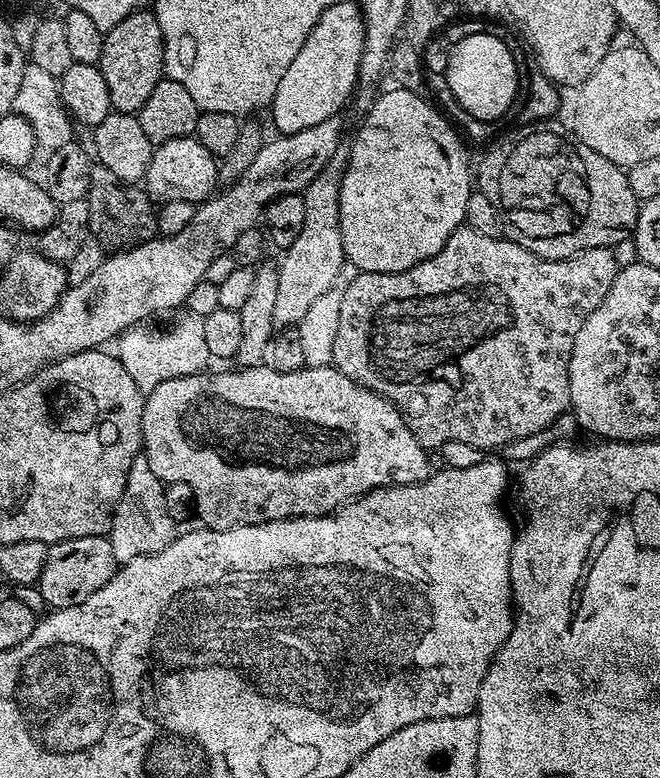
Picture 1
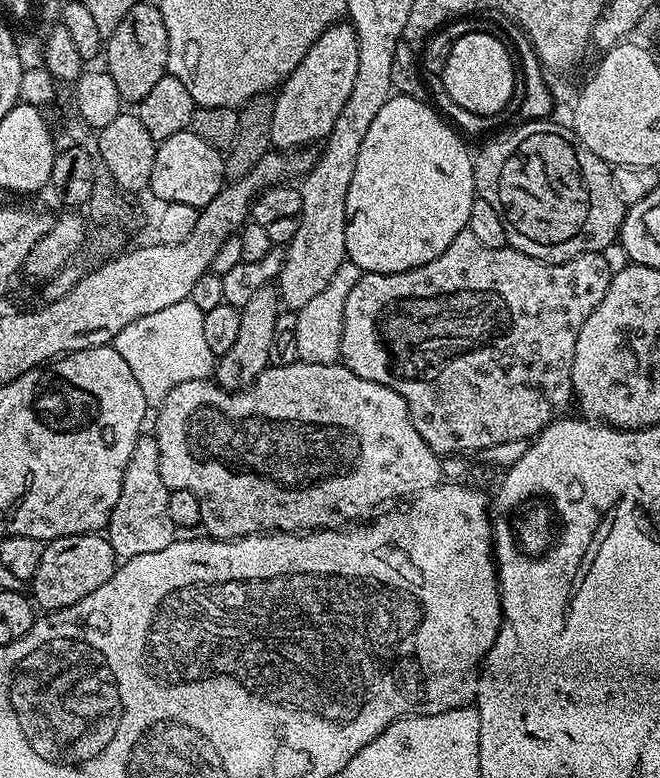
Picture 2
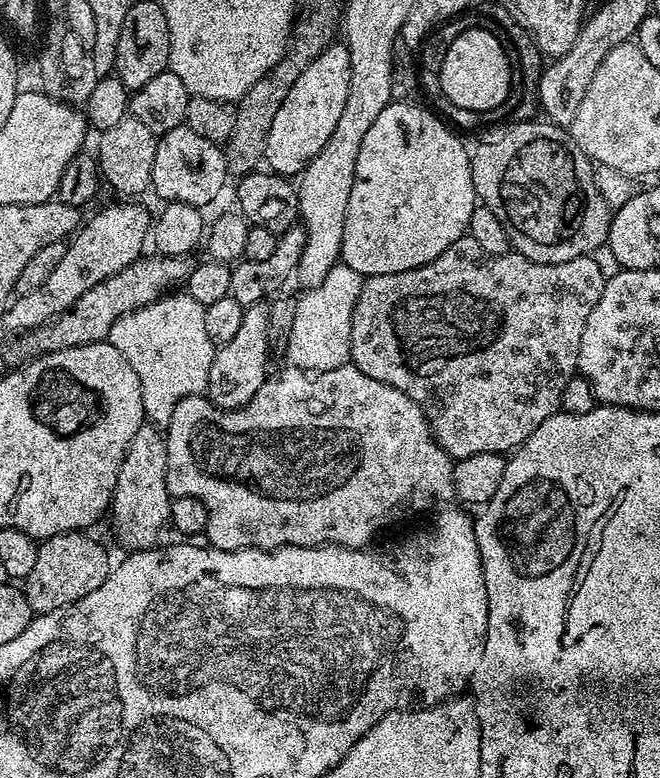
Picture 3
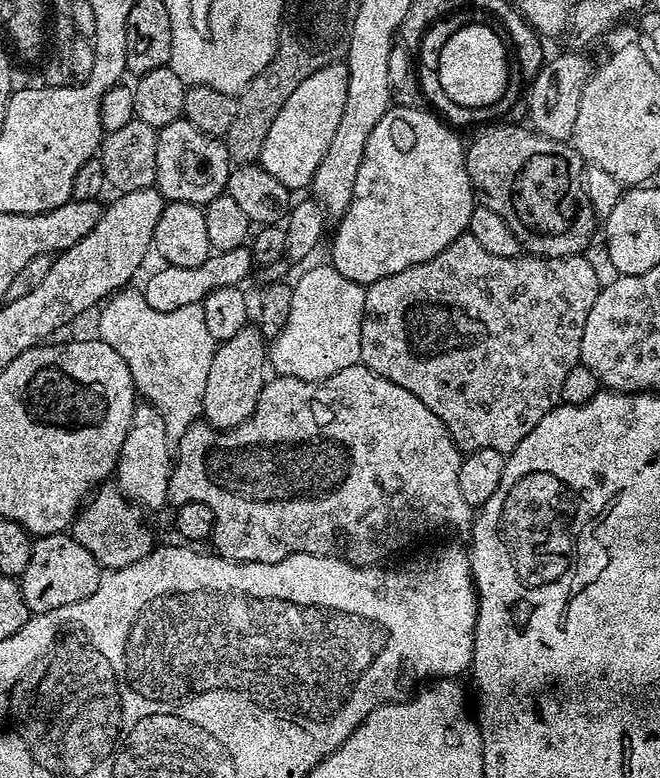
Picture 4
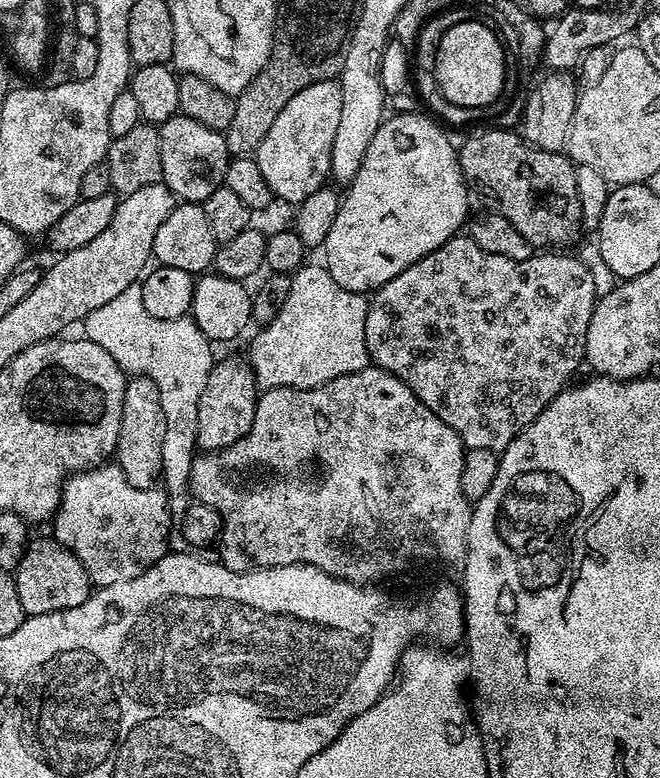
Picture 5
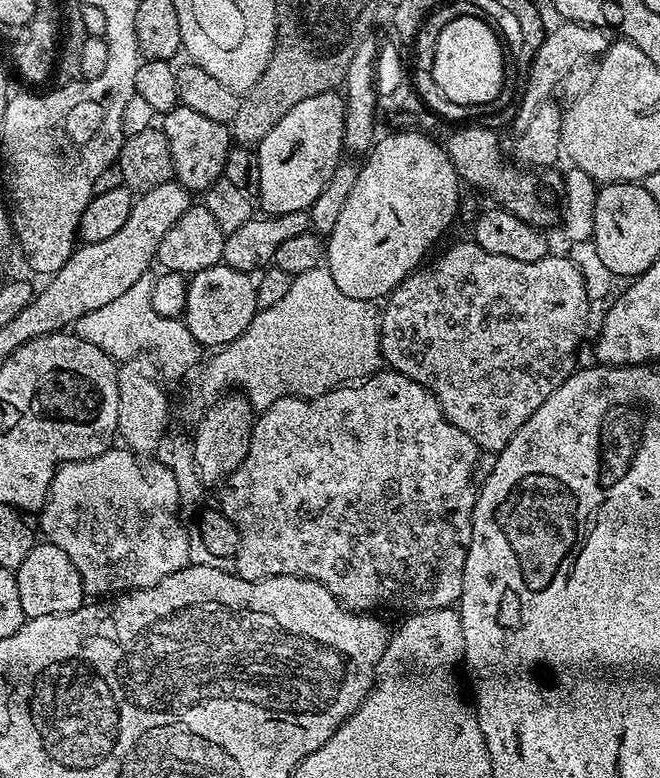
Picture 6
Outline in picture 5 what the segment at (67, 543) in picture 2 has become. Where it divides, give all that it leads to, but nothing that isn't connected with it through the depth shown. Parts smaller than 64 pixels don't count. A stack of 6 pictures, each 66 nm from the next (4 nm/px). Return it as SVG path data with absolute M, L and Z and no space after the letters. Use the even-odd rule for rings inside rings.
M55 538L47 539L33 539L29 543L26 554L22 554L22 562L18 562L14 573L18 586L18 599L22 602L25 616L50 614L54 610L70 610L70 606L82 606L82 602L86 602L86 598L94 591L92 579L88 577L88 571L84 569L80 559L65 544L58 543Z

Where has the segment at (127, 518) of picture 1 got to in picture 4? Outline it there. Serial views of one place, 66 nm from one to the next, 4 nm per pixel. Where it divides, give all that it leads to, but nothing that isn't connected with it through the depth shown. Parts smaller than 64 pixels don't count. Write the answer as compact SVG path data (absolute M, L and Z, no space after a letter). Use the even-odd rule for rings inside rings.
M137 403L130 430L126 430L126 442L122 442L120 457L116 460L114 480L124 497L141 509L160 508L169 503L168 479L172 477L174 454L168 445L170 439L158 410L150 403Z

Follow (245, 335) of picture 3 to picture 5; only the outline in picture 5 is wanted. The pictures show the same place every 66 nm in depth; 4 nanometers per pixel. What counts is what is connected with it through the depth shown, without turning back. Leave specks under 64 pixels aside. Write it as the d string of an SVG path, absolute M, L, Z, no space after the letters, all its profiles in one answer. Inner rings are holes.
M236 356L217 359L198 403L197 445L205 452L219 452L241 440L254 426L257 399L258 385L251 363Z

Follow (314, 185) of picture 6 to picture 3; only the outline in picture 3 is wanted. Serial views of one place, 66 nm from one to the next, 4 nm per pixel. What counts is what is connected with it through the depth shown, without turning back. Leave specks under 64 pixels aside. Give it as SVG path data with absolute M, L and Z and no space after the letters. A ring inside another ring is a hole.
M334 42L326 51L318 54L318 58L314 58L314 62L310 62L310 66L306 66L306 70L298 74L298 82L290 86L290 94L286 94L286 102L282 102L277 116L274 117L270 138L266 138L264 159L267 167L285 178L303 173L304 165L316 157L318 150L322 150L326 142L330 142L330 134L334 134L334 126L346 106L346 94L350 94L350 54L347 43Z

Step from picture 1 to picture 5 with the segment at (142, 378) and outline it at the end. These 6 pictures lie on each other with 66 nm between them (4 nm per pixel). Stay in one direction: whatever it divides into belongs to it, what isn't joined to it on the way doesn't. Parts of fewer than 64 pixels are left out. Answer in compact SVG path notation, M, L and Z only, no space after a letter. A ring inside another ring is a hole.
M138 284L92 311L84 321L85 337L100 346L130 376L150 378L159 390L166 431L162 438L161 481L168 495L168 509L173 521L186 516L194 503L191 493L193 462L196 457L198 403L216 361L212 342L202 334L190 316L182 319L158 319L147 313Z

